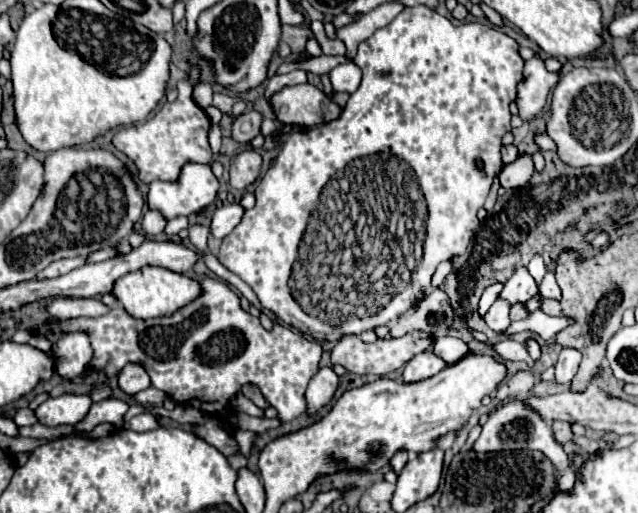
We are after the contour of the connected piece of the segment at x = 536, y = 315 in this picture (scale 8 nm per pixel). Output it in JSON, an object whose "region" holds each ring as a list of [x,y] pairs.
{"region":[[[534,311],[534,313],[530,313],[528,319],[512,322],[510,329],[506,329],[506,333],[514,335],[514,333],[522,331],[534,331],[542,339],[550,339],[570,323],[572,323],[572,319],[568,319],[568,317],[550,317],[542,311]]]}

